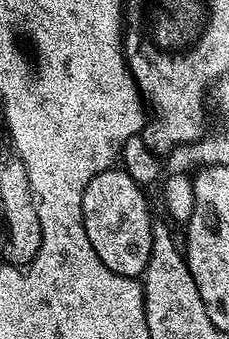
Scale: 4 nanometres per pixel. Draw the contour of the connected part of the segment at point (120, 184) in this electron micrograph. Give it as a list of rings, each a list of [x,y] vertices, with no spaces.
[[[110,169],[87,181],[79,210],[87,241],[91,241],[91,249],[95,249],[99,261],[103,261],[111,273],[128,279],[144,276],[151,257],[155,219],[149,216],[149,203],[141,191],[144,191],[142,184],[134,181],[124,169]]]

